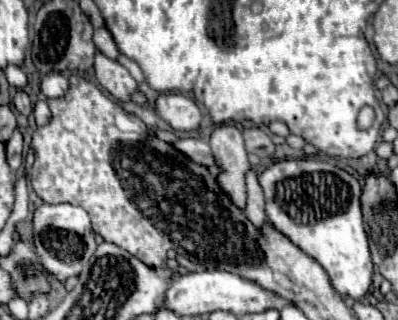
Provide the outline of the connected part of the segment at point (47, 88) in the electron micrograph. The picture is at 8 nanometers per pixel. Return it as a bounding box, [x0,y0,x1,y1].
[42,72,68,98]

